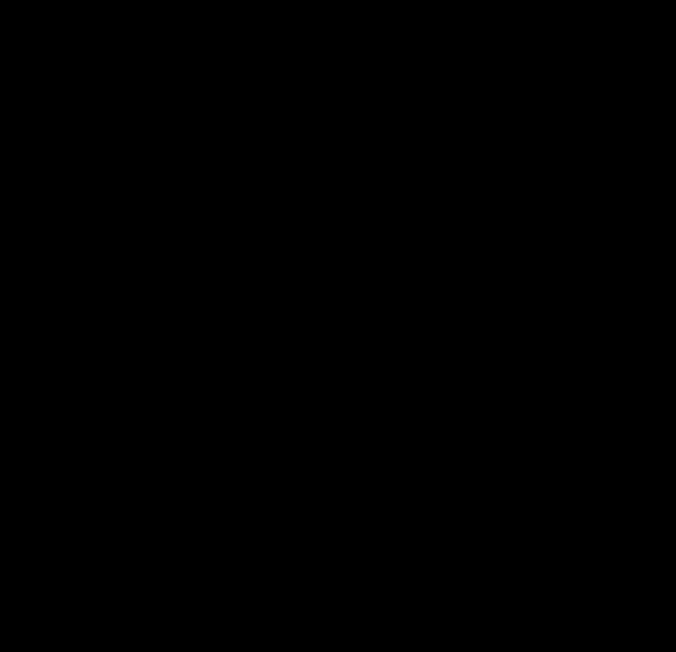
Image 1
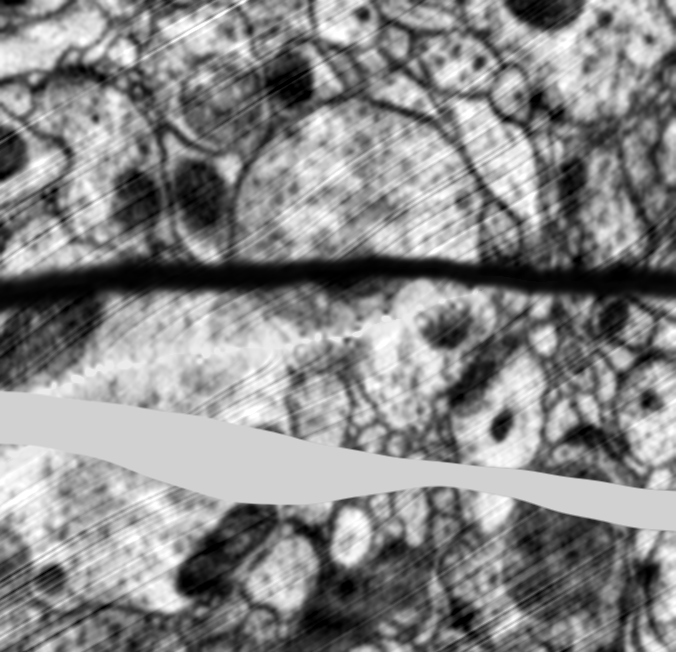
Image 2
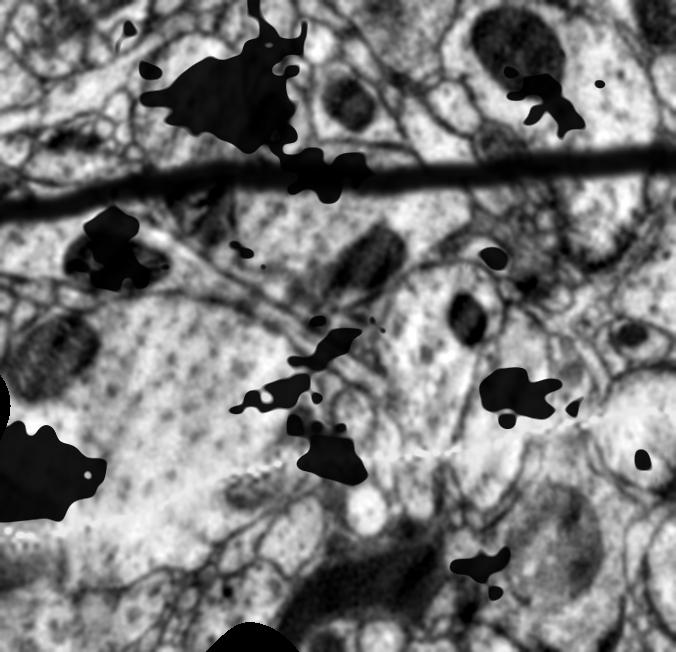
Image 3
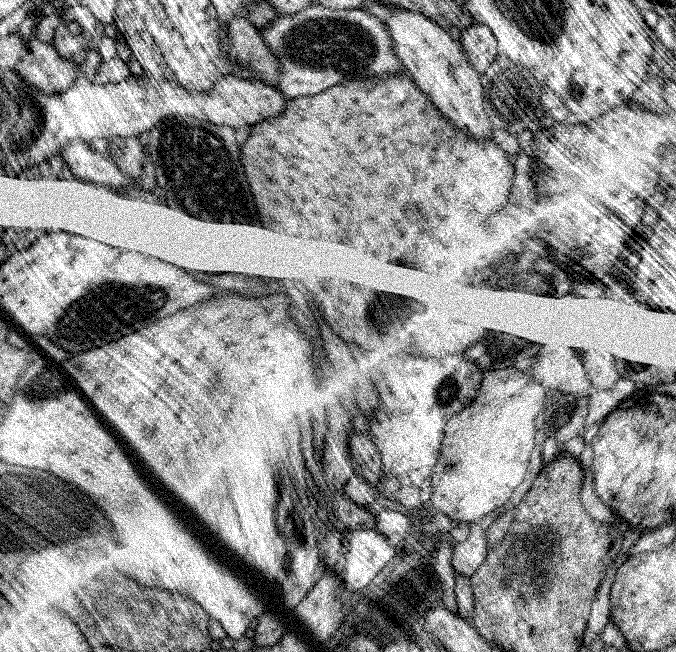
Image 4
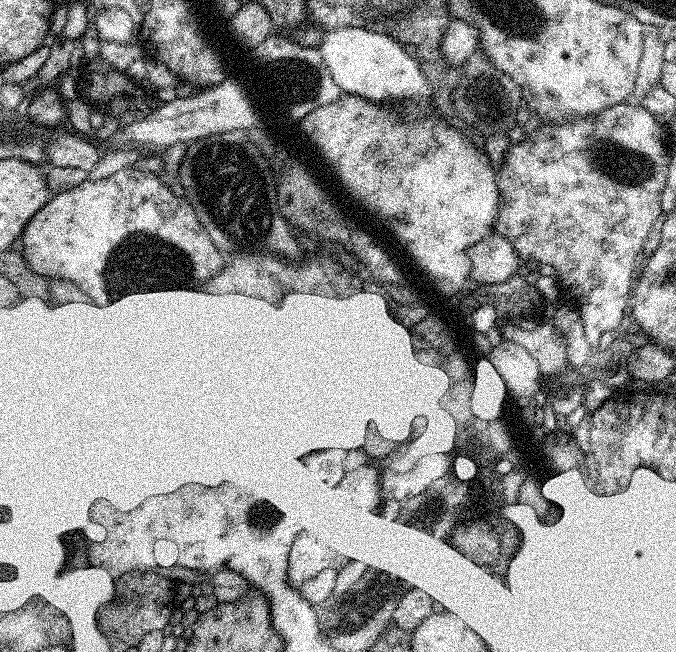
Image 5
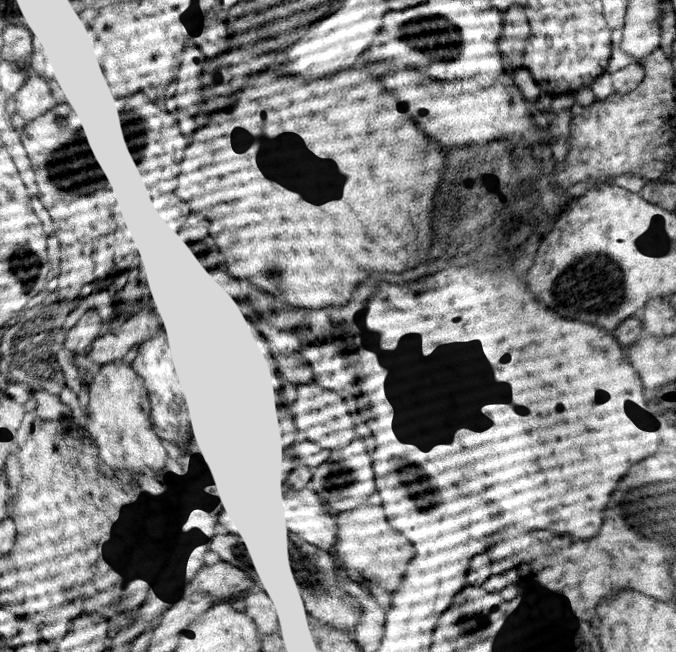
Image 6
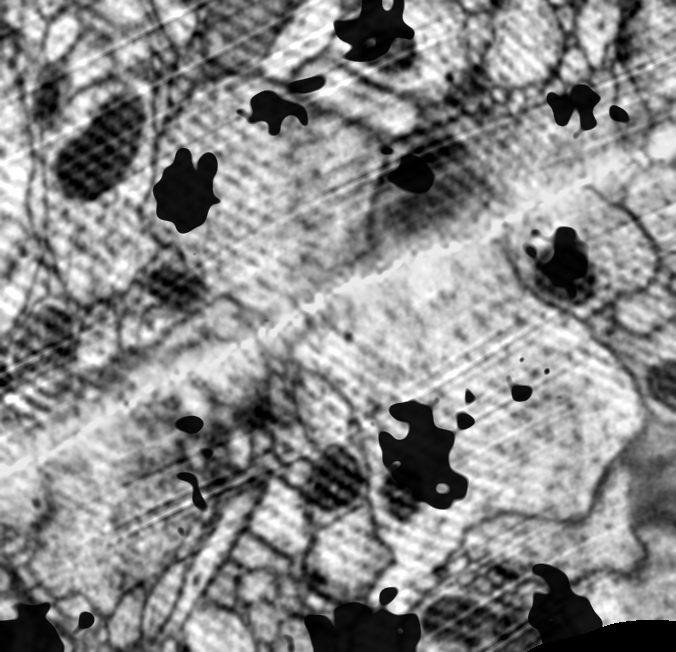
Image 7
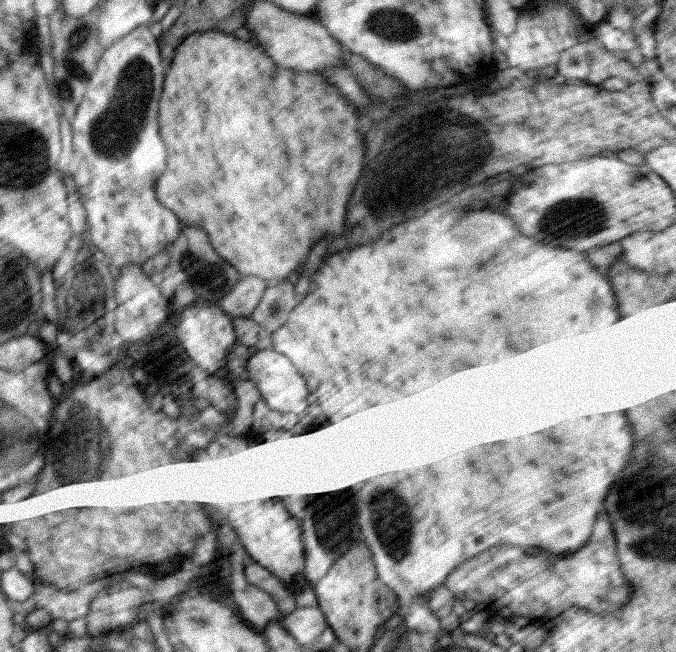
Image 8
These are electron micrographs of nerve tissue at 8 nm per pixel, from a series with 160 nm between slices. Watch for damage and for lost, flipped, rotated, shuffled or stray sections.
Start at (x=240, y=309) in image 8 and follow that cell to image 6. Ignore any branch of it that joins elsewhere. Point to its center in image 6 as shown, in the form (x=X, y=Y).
(x=111, y=345)

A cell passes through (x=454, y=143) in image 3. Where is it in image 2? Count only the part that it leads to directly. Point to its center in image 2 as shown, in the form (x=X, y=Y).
(x=503, y=158)

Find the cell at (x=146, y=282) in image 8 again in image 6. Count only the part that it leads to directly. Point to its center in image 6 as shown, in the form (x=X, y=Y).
(x=86, y=331)

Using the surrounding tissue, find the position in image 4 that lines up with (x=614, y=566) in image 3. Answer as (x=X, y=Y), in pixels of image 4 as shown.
(x=580, y=587)

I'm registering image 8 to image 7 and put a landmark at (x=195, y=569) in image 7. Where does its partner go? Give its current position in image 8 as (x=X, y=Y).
(x=208, y=592)

